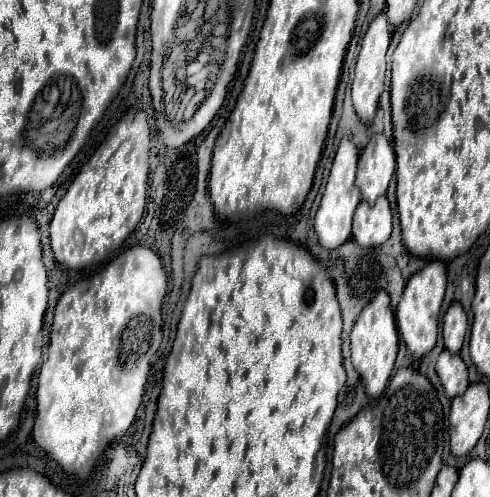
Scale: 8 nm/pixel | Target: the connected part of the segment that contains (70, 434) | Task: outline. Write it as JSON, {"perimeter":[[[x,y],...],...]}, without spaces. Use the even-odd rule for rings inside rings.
{"perimeter":[[[139,245],[115,257],[100,272],[72,284],[55,307],[49,359],[41,365],[39,373],[33,441],[57,465],[83,481],[91,477],[107,445],[129,431],[143,403],[153,357],[163,339],[161,307],[165,293],[167,273],[159,255],[153,249]]]}

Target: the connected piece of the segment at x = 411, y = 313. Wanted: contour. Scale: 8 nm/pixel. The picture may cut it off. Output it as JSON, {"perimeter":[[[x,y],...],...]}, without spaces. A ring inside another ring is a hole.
{"perimeter":[[[429,261],[405,285],[403,297],[397,307],[397,329],[407,345],[409,355],[413,355],[415,359],[425,357],[437,345],[437,325],[439,325],[441,303],[445,297],[445,287],[447,287],[447,271],[445,263],[441,261]]]}

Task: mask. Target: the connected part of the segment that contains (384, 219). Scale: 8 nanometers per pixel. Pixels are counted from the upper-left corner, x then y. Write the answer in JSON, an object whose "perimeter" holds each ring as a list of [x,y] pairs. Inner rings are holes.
{"perimeter":[[[379,197],[373,205],[361,201],[353,219],[353,241],[361,247],[379,247],[391,235],[391,207],[387,197]]]}

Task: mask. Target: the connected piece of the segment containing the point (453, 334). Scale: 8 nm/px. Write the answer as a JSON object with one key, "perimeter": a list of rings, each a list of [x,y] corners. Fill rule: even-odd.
{"perimeter":[[[455,301],[447,309],[445,319],[443,319],[443,339],[445,339],[447,351],[451,351],[451,353],[459,353],[461,351],[463,341],[465,341],[465,333],[467,333],[467,327],[469,327],[467,315],[465,315],[461,303]]]}

